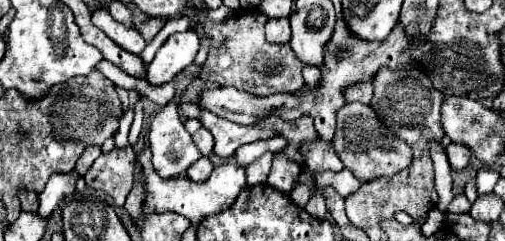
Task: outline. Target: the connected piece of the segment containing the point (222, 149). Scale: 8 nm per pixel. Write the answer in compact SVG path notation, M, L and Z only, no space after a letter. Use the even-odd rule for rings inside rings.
M202 112L202 126L208 128L216 140L214 144L214 154L220 158L230 158L234 150L242 144L256 142L262 138L272 138L276 136L272 130L262 130L258 126L238 126L236 122L222 120L210 112Z

